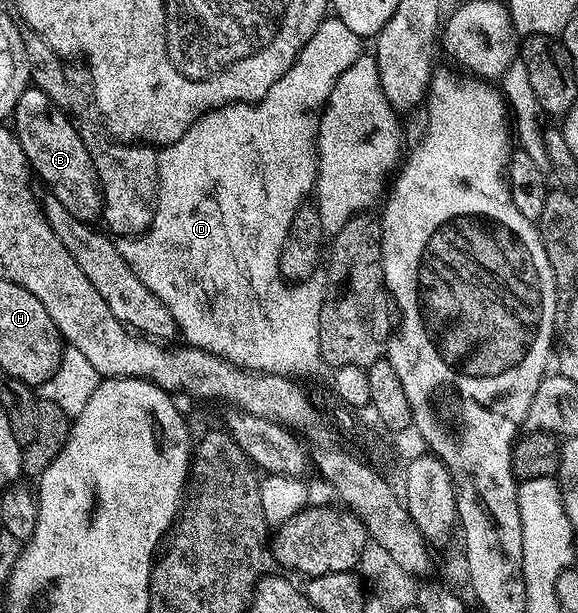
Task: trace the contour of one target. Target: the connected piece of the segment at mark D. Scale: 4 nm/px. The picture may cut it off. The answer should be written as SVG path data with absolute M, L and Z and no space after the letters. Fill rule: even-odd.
M327 17L327 18L326 18L326 19L325 19L325 20L324 20L324 21L323 21L323 22L322 22L322 23L321 23L321 24L320 24L320 25L319 25L319 29L315 29L315 33L311 33L311 41L307 41L307 45L303 45L303 49L302 49L302 50L301 50L301 51L300 51L300 52L299 52L299 54L298 54L298 55L297 55L297 56L296 56L296 57L295 57L295 61L294 61L294 62L293 62L293 64L292 64L292 65L291 65L291 69L287 69L287 73L283 73L283 77L279 77L279 81L275 81L275 85L271 85L271 89L270 89L270 90L269 90L269 92L268 92L268 93L267 93L267 97L263 97L263 98L262 98L262 99L261 99L261 100L259 100L259 102L258 102L258 103L254 103L254 104L253 104L253 107L254 107L254 108L255 108L255 110L256 110L256 111L261 111L261 123L257 123L257 119L253 119L253 123L249 123L249 119L245 119L245 115L241 115L241 123L229 123L229 127L225 127L225 123L221 123L221 119L225 119L225 115L221 115L221 107L217 107L217 108L216 108L216 109L214 109L214 111L215 111L215 112L216 112L216 113L217 113L217 115L215 115L215 114L213 114L213 112L212 112L212 111L209 111L209 112L208 112L208 113L206 113L206 114L205 114L205 115L202 115L202 118L203 118L203 119L204 119L204 121L205 121L205 123L201 123L201 122L199 122L199 121L195 121L195 125L191 125L191 129L187 129L187 133L183 133L183 137L179 137L179 141L175 141L175 142L174 142L174 143L169 143L169 144L167 144L167 146L166 146L166 147L162 147L162 148L160 148L160 150L158 150L158 151L157 151L157 204L156 204L156 205L155 205L155 209L154 209L154 210L153 210L153 220L152 220L152 221L151 221L151 225L150 225L150 226L149 226L149 230L148 230L148 231L143 231L143 232L141 232L141 234L139 234L139 235L131 235L131 236L128 236L128 237L121 237L121 238L118 238L118 239L117 239L117 240L116 240L116 245L117 245L117 247L118 247L118 251L119 251L119 253L121 253L121 254L122 254L122 257L123 257L123 260L125 260L125 261L127 261L127 265L129 265L129 266L130 266L130 267L131 267L131 269L132 269L132 270L133 270L133 271L134 271L134 273L135 273L135 276L137 276L137 277L139 277L139 281L141 281L141 282L142 282L142 283L143 283L143 285L145 285L145 286L146 286L146 287L147 287L147 289L149 289L149 290L150 290L150 291L151 291L151 293L153 293L153 294L154 294L154 295L155 295L155 297L159 297L159 299L160 299L160 301L162 301L162 303L163 303L163 305L165 305L165 306L166 306L166 307L167 307L167 309L169 309L169 310L170 310L170 311L171 311L171 315L172 315L172 317L173 317L173 318L174 318L174 320L175 320L175 322L177 322L177 330L178 330L178 332L179 332L179 335L180 335L180 338L181 338L181 339L183 339L183 338L185 338L185 340L184 340L184 342L185 342L185 343L186 343L186 344L188 344L188 346L190 346L190 347L200 347L200 348L201 348L201 350L203 350L203 351L208 351L208 352L209 352L209 354L210 354L210 355L219 355L219 356L221 356L221 358L222 358L222 359L228 359L228 360L229 360L229 362L230 362L230 363L235 363L235 364L237 364L237 366L238 366L238 367L244 367L244 368L245 368L245 370L247 370L247 371L259 371L259 372L262 372L262 373L264 373L264 374L288 374L288 373L294 373L294 372L293 372L293 371L313 371L313 370L315 370L315 369L316 369L316 367L318 367L318 368L320 368L320 367L321 367L321 366L322 366L322 362L321 362L321 354L320 354L320 353L319 353L319 309L320 309L320 308L321 308L321 306L322 306L322 305L323 305L323 301L324 301L324 300L325 300L325 289L324 289L324 286L322 286L322 284L321 284L321 283L320 283L320 282L319 282L319 283L318 283L318 284L317 284L317 281L305 281L305 282L302 282L302 283L301 283L301 284L300 284L300 285L295 285L295 286L293 286L293 285L286 285L286 284L285 284L285 283L284 283L284 282L283 282L283 280L282 280L282 278L281 278L281 275L280 275L280 273L279 273L279 272L278 272L278 267L279 267L279 265L280 265L280 253L281 253L281 250L282 250L282 249L283 249L283 241L284 241L284 240L285 240L285 238L286 238L286 237L287 237L287 229L291 229L291 221L292 221L292 220L293 220L293 218L294 218L294 217L295 217L295 213L296 213L296 212L297 212L297 210L299 210L299 208L300 208L300 207L302 207L302 206L303 206L303 204L304 204L304 203L305 203L305 202L306 202L306 199L307 199L307 197L306 197L306 196L305 196L305 194L304 194L304 193L303 193L303 190L304 190L304 189L305 189L305 186L306 186L306 185L309 185L309 186L311 186L311 187L313 187L313 186L314 186L314 184L315 184L315 198L316 198L316 197L317 197L317 200L315 200L315 206L316 206L316 209L317 209L317 212L318 212L318 213L319 213L319 217L320 217L320 218L321 218L321 224L322 224L322 225L323 225L323 229L324 229L324 230L325 230L325 232L327 232L327 233L336 233L336 231L338 231L338 230L339 230L339 229L343 229L343 225L344 225L344 224L345 224L345 223L344 223L344 222L343 222L343 221L339 221L339 203L337 203L337 197L349 197L349 199L351 199L351 193L345 193L345 149L351 149L351 125L355 125L355 115L357 115L357 113L361 113L361 119L363 119L363 125L361 125L361 123L359 123L359 143L361 143L361 139L363 139L363 137L365 137L365 129L369 129L369 131L367 131L367 133L375 133L375 139L377 139L377 137L381 137L381 135L377 135L377 133L381 133L381 131L377 131L377 129L381 129L381 127L377 127L377 125L379 125L379 119L377 119L377 117L379 117L379 115L377 115L377 113L391 113L391 114L389 114L389 115L387 115L387 117L399 117L399 115L398 115L398 112L396 112L396 111L394 111L394 110L393 110L393 106L392 106L392 105L390 105L390 104L389 104L389 102L388 102L388 101L387 101L387 97L386 97L386 96L385 96L385 94L384 94L384 93L383 93L383 85L379 85L379 65L378 65L378 64L377 64L377 57L376 57L376 54L373 54L373 53L369 53L369 55L361 55L361 43L363 43L363 39L362 39L362 36L359 36L359 35L357 35L357 34L355 34L355 32L354 32L354 31L353 31L353 30L351 30L351 28L350 28L350 27L349 27L349 26L348 26L348 25L343 25L343 21L342 21L342 20L341 20L341 19L339 19L339 18L336 18L336 17ZM373 95L384 95L384 96L383 96L383 103L388 103L388 105L387 105L387 109L383 109L383 111L377 111L377 109L373 109ZM318 110L320 110L320 111L322 111L322 112L323 112L323 113L322 113L322 124L321 124L321 125L319 125L319 131L318 131L318 135L319 135L319 138L320 138L320 152L319 152L319 171L318 171L318 173L317 173L317 174L315 174L315 173L313 173L313 172L312 172L312 169L313 169L313 128L315 128L315 126L316 126L316 125L317 125L317 124L316 124L316 119L317 119L317 115L316 115L316 114L317 114L317 111L318 111Z

